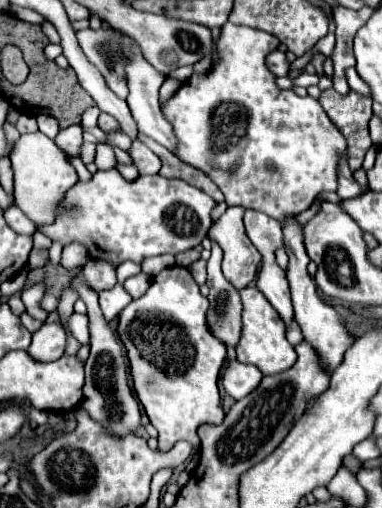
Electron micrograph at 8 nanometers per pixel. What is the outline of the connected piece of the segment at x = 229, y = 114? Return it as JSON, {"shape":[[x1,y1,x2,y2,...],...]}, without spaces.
{"shape":[[225,23,217,39,221,61,205,75,191,75,183,87,161,105,161,113,173,125,177,137,175,155,205,171,225,195,227,205,257,209,283,221,285,215,305,211,319,193,337,189,337,157,345,153,345,139,319,107,317,99,297,97,293,91,277,89,275,75,265,67,265,55,275,51,277,45,279,39,271,33]]}

